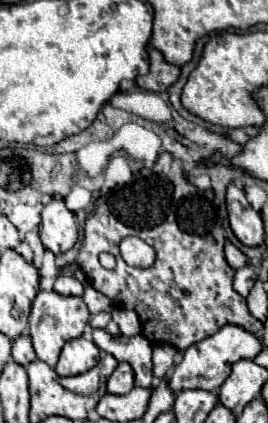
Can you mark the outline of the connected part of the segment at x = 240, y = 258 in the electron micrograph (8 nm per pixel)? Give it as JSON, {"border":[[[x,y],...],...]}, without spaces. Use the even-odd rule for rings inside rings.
{"border":[[[231,243],[225,245],[225,259],[231,265],[231,269],[241,269],[241,267],[247,265],[247,257],[235,245],[231,245]]]}

